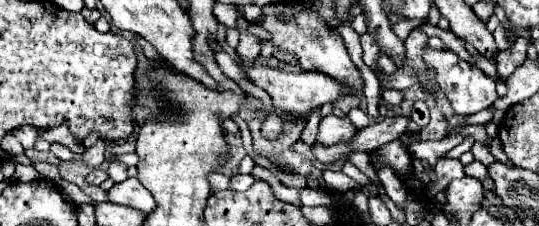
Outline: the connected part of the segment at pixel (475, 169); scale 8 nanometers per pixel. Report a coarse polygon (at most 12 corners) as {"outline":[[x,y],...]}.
{"outline":[[481,162],[465,166],[467,176],[477,178],[485,190],[495,190]]}

